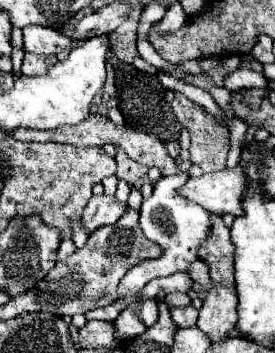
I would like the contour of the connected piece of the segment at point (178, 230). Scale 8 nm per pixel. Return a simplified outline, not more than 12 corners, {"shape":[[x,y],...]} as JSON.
{"shape":[[189,174],[161,178],[139,224],[161,256],[133,266],[117,298],[161,276],[187,272],[211,236],[209,212],[177,188]]}

